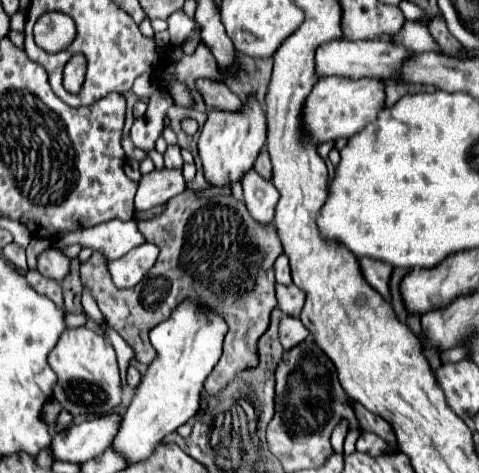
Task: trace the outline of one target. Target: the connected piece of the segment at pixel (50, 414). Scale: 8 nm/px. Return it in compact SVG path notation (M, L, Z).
M51 399L43 407L43 420L48 425L54 424L61 411L62 407L60 403L56 399Z

